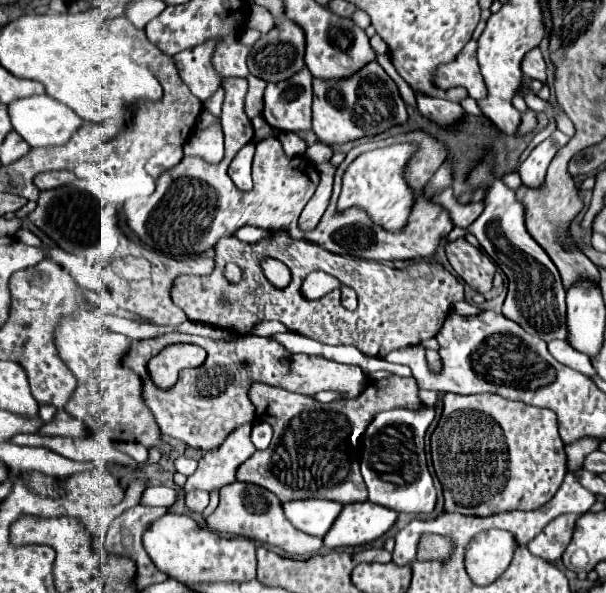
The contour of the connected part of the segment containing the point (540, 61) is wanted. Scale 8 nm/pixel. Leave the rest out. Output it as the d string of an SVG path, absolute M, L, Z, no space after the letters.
M533 48L527 52L527 56L523 58L523 64L521 64L521 70L529 78L537 78L537 80L545 82L547 74L545 74L545 58L541 54L541 48Z

